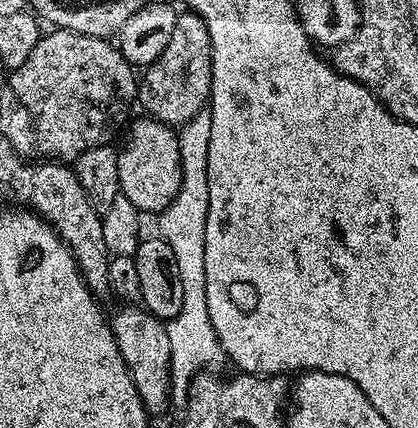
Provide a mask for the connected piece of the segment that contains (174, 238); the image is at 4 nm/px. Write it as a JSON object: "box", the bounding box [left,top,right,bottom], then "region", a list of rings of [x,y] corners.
{"box":[157,109,223,405],"region":[[[203,109],[177,132],[179,141],[182,180],[172,201],[157,216],[157,234],[172,248],[176,266],[180,269],[180,285],[184,288],[184,302],[180,313],[166,323],[168,345],[172,345],[170,382],[172,399],[178,405],[185,404],[192,384],[217,359],[223,358],[222,346],[212,329],[212,317],[208,317],[208,281],[204,273],[204,225],[208,221],[208,141],[212,141],[212,117]]]}

